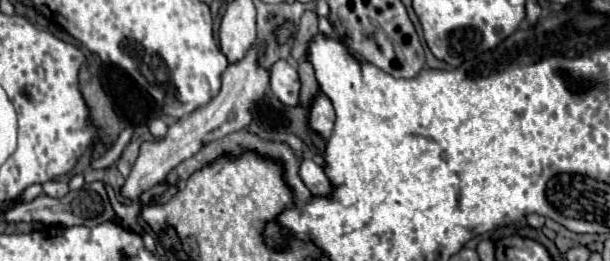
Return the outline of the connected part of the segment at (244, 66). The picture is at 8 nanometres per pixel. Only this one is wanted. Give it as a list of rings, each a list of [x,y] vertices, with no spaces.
[[[258,45],[258,49],[252,49],[240,63],[236,65],[228,65],[224,77],[222,77],[222,89],[220,93],[202,109],[186,115],[184,119],[178,119],[174,123],[170,123],[168,127],[168,133],[162,141],[144,141],[140,145],[140,153],[138,153],[138,159],[126,179],[126,183],[122,185],[120,189],[120,195],[134,201],[138,199],[144,191],[152,189],[154,185],[158,185],[160,181],[164,181],[164,177],[184,159],[190,159],[192,155],[196,155],[202,145],[210,143],[210,141],[216,141],[216,139],[222,139],[224,135],[232,133],[232,131],[238,131],[242,127],[248,127],[250,125],[250,119],[252,119],[252,113],[250,113],[250,107],[252,107],[252,101],[244,101],[246,95],[250,93],[264,93],[266,87],[268,87],[268,73],[258,65],[258,57],[262,53],[262,47]]]

